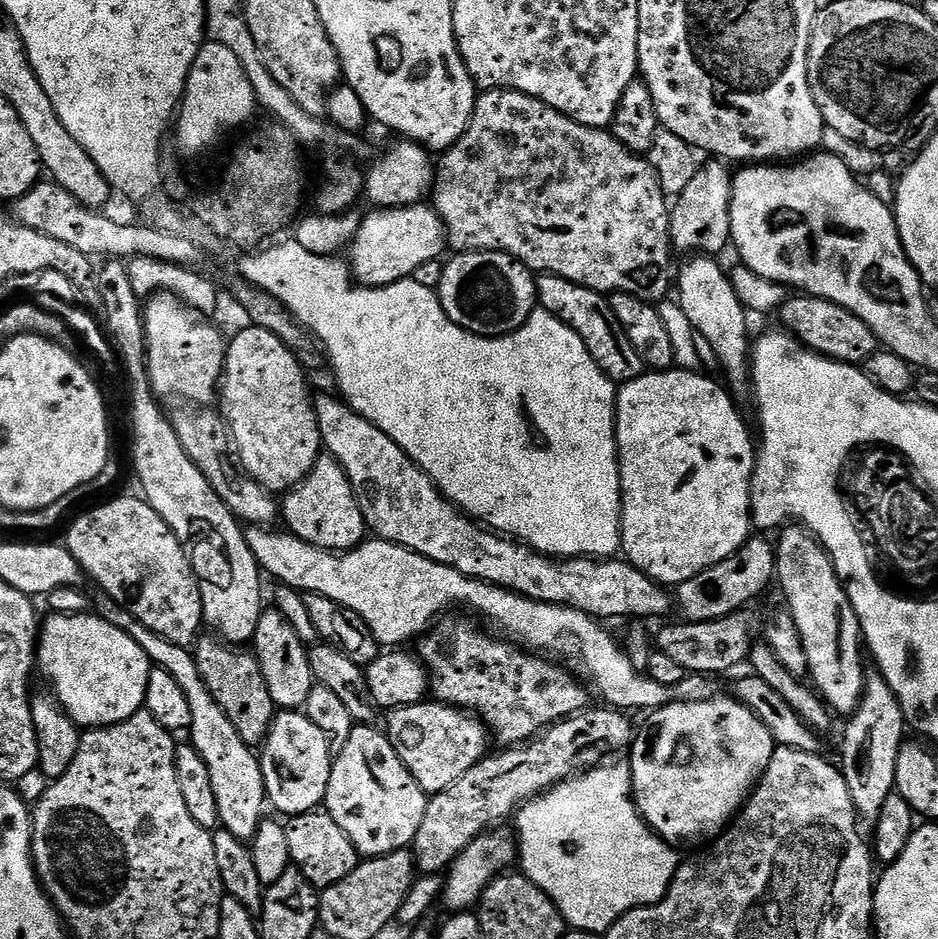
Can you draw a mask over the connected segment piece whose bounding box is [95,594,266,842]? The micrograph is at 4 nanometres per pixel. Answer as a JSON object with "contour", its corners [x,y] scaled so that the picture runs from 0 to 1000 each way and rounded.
{"contour":[[[103,634],[101,651],[108,660],[117,662],[117,667],[126,667],[134,679],[143,679],[147,689],[165,710],[177,714],[190,731],[194,731],[194,739],[198,739],[198,748],[203,748],[203,790],[215,803],[215,812],[224,820],[224,834],[228,837],[228,851],[232,853],[232,867],[238,885],[249,888],[249,892],[268,897],[275,884],[278,873],[283,872],[284,849],[281,847],[281,830],[277,819],[276,804],[254,786],[254,777],[245,773],[245,765],[228,748],[220,726],[215,726],[215,718],[211,718],[208,698],[197,687],[181,684],[177,678],[170,677],[164,671],[151,667],[147,658],[143,658],[126,641],[113,634]]]}

